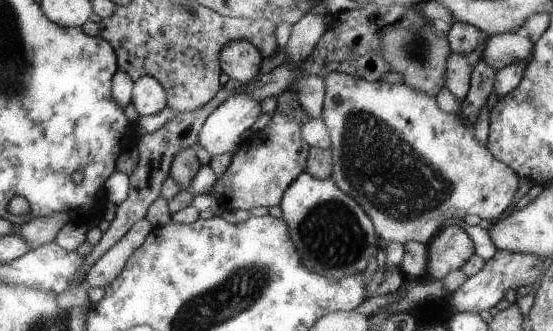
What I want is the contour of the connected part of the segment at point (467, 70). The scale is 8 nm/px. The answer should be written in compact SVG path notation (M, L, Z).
M452 51L448 62L446 62L446 72L444 72L445 88L448 88L460 102L468 94L472 69L470 56L456 54Z

